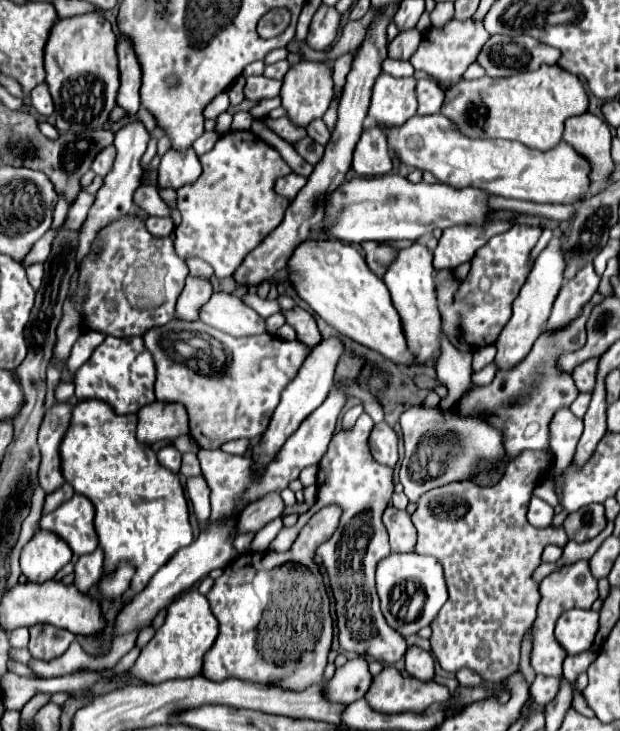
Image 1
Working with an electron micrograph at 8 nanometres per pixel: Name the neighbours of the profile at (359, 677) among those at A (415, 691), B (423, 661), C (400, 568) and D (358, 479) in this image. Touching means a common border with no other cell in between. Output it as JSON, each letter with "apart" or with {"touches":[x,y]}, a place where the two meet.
{"A":{"touches":[370,687]},"B":"apart","C":"apart","D":{"touches":[360,655]}}

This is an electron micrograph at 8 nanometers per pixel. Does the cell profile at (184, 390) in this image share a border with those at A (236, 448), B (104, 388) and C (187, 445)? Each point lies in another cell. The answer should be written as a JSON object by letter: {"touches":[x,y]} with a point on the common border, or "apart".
{"A":{"touches":[235,439]},"B":{"touches":[154,365]},"C":{"touches":[195,440]}}

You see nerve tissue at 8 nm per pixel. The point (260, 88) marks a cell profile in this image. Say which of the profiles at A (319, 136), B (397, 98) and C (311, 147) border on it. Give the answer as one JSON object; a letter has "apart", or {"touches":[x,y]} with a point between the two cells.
{"A":"apart","B":"apart","C":"apart"}

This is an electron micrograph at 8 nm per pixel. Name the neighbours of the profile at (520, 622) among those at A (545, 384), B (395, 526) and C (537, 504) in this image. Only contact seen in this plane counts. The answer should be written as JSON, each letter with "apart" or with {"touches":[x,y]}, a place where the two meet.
{"A":{"touches":[526,450]},"B":{"touches":[416,532]},"C":{"touches":[527,517]}}

